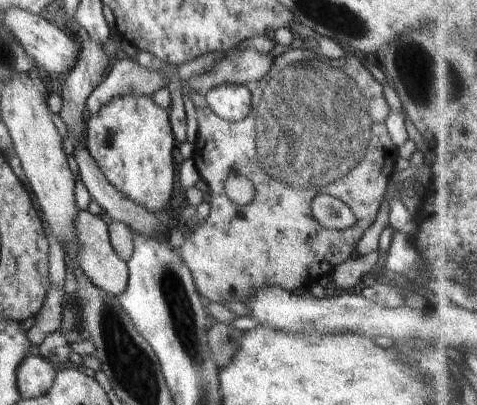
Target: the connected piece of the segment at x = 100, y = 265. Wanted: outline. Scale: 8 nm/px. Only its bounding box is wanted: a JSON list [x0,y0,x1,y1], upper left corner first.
[73,210,129,295]

